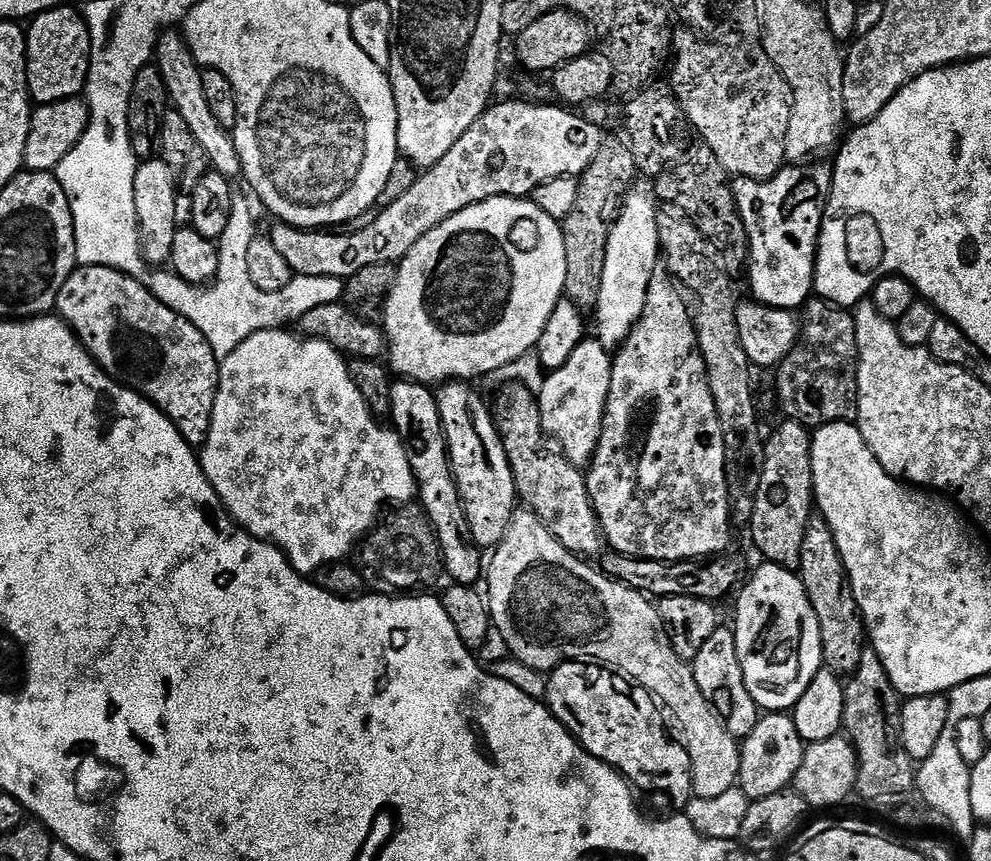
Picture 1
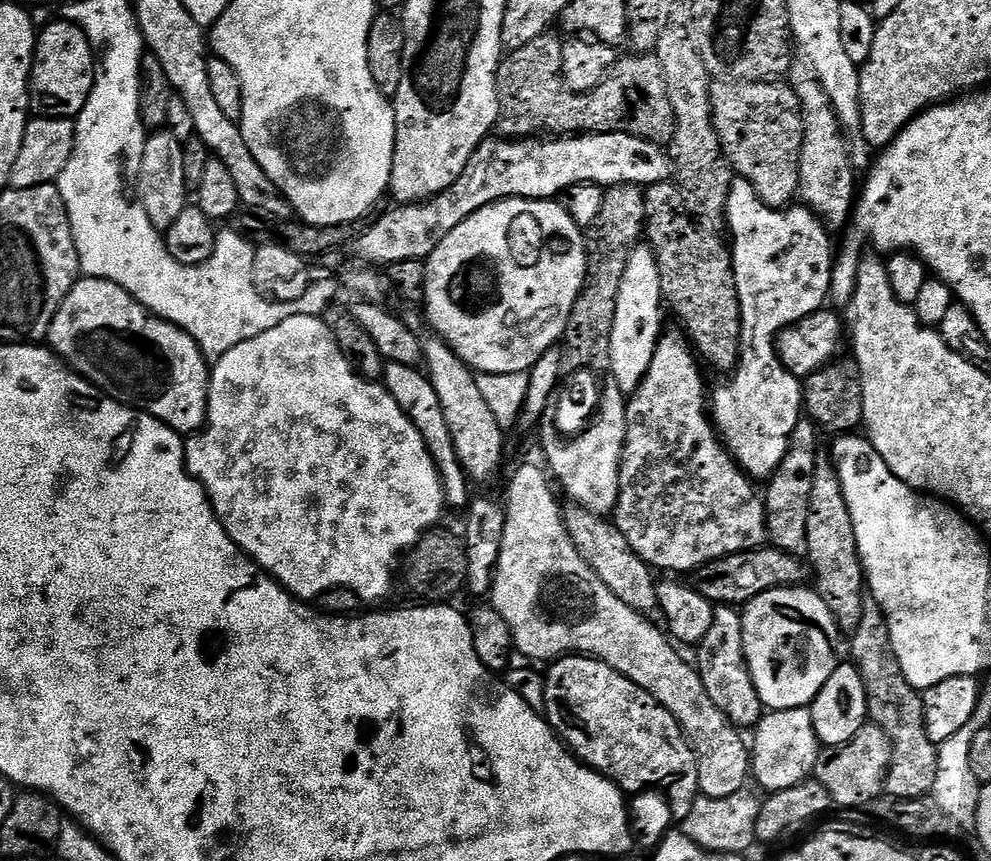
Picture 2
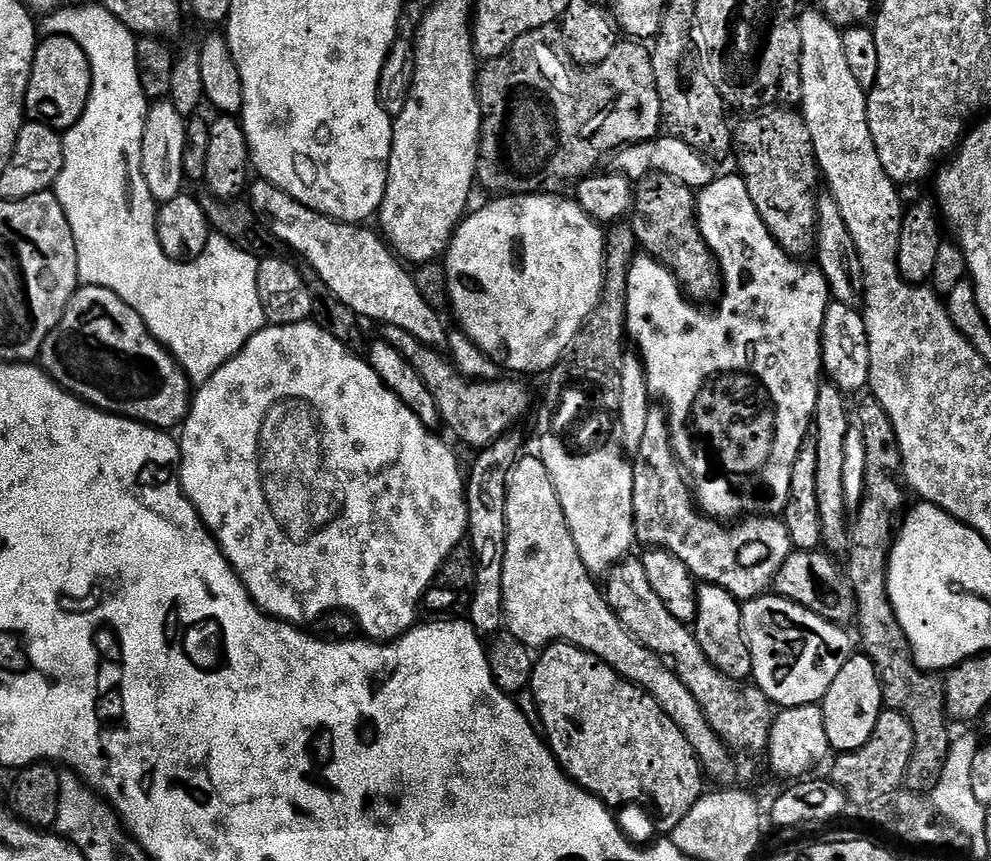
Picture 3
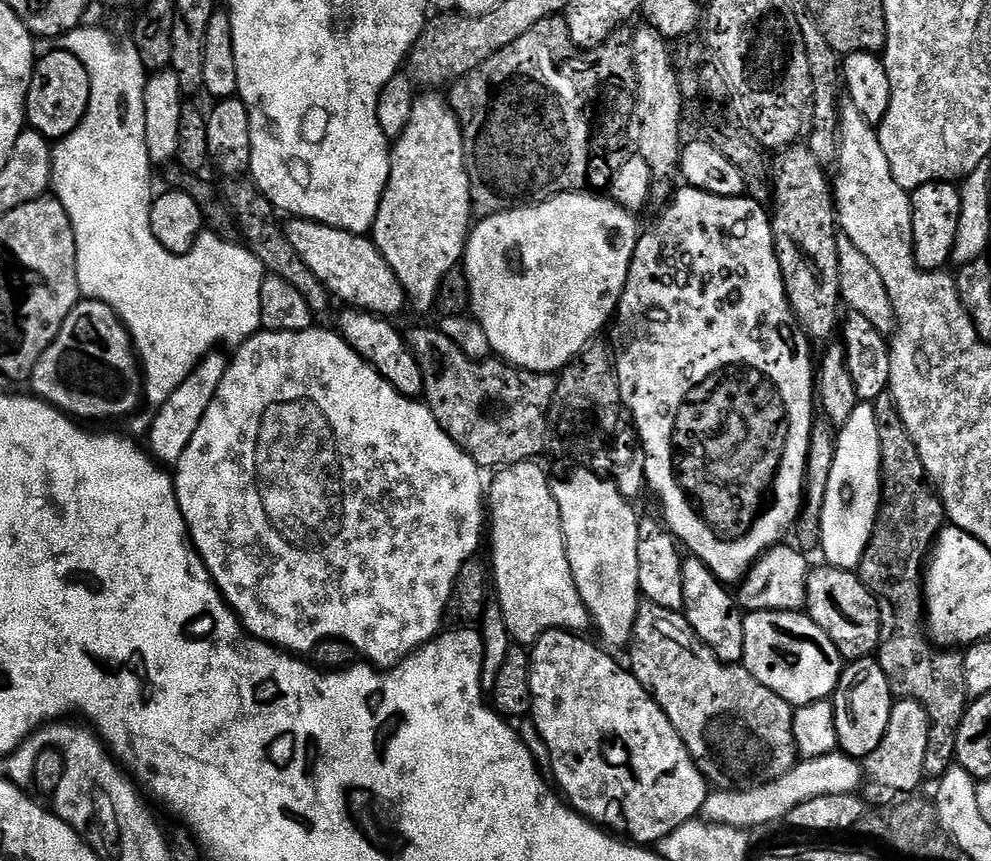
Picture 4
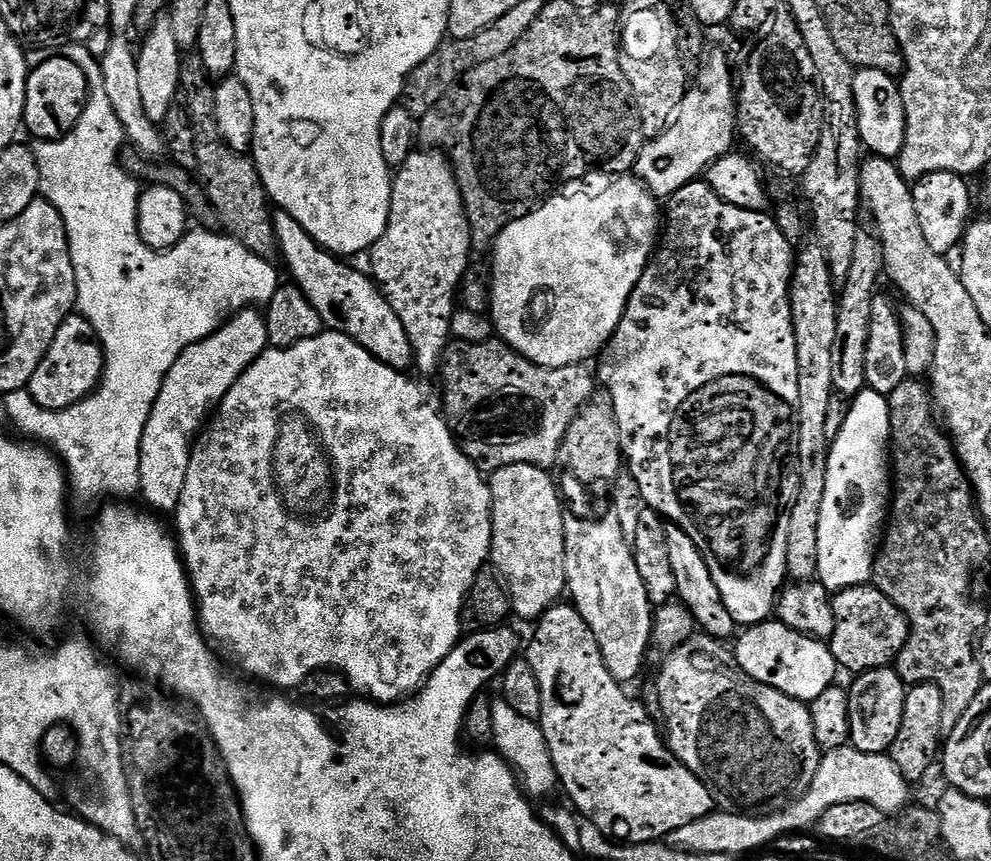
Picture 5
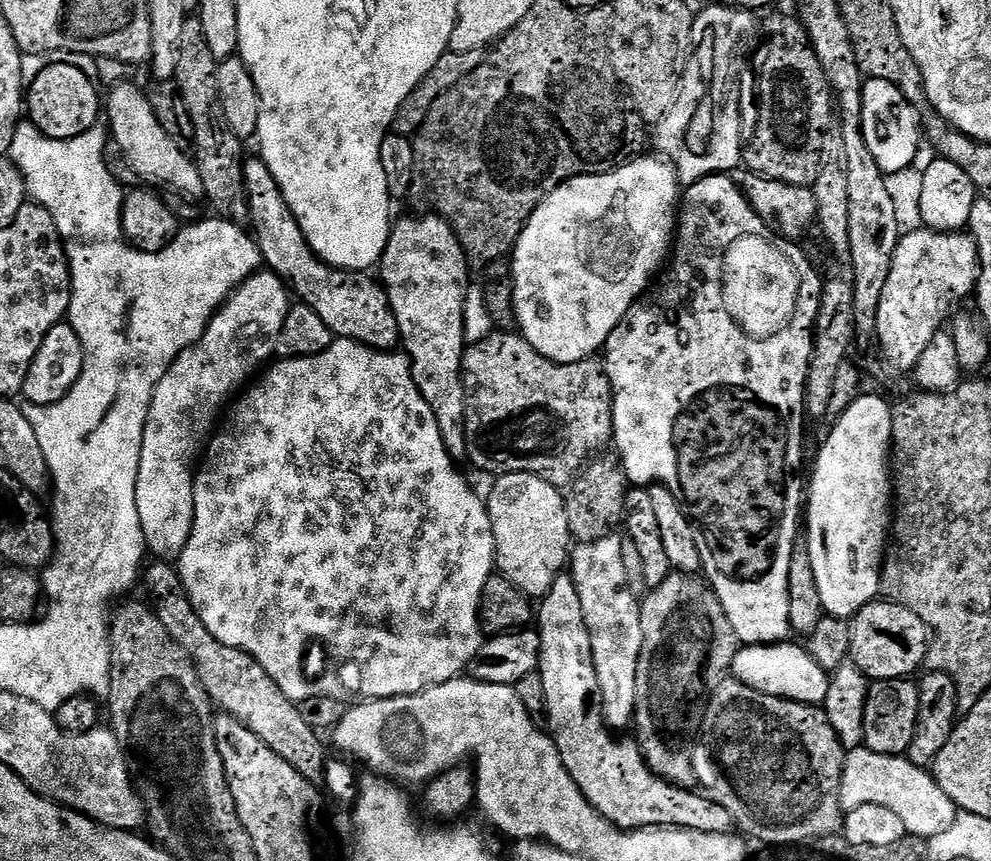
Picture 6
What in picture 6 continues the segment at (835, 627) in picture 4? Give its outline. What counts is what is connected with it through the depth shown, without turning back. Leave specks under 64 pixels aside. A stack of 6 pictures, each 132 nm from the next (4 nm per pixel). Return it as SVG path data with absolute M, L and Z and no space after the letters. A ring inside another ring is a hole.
M877 598L862 606L850 620L850 663L869 681L912 678L924 668L930 633L926 622L892 600Z

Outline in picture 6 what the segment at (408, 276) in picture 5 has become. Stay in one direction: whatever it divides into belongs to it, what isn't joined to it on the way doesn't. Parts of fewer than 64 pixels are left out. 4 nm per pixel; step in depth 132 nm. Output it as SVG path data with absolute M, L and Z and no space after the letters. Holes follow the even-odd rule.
M439 214L431 215L408 216L405 220L397 219L393 223L392 233L389 234L388 241L386 242L386 250L382 254L378 265L378 279L384 285L386 294L390 298L390 306L394 310L394 318L398 322L400 344L408 357L408 361L412 364L412 381L418 386L426 406L430 406L430 410L434 410L434 418L438 422L438 430L442 434L442 442L446 446L446 450L452 455L453 460L460 462L468 455L468 447L466 446L466 398L464 397L464 379L460 377L460 367L464 361L464 350L466 347L464 338L464 303L466 302L466 294L470 287L470 281L468 281L470 265L468 256L464 253L464 247L462 247L460 240L456 237L456 232L452 229L451 224L447 220L442 219Z

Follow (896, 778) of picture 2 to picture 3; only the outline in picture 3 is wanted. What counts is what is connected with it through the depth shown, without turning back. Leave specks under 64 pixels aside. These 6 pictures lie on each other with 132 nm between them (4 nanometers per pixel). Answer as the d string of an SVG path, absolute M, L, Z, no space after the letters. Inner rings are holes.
M867 398L860 405L855 405L854 408L854 424L855 427L859 428L862 434L862 446L866 446L866 478L864 479L864 498L860 501L858 507L854 512L854 519L850 524L850 535L848 538L848 551L846 553L846 559L848 559L848 564L846 563L846 575L848 581L852 584L852 589L856 595L856 618L855 623L860 624L860 640L858 636L858 644L862 647L863 655L870 658L870 662L874 662L876 667L876 673L880 679L880 687L884 690L884 703L887 705L891 711L901 712L905 718L910 722L910 726L914 730L914 750L910 754L910 766L906 770L904 775L904 784L906 785L907 791L918 792L921 794L931 794L934 791L935 786L938 785L938 778L942 775L942 770L945 769L945 763L947 758L947 752L950 750L950 746L954 739L953 733L948 733L948 724L950 725L950 717L948 711L944 708L944 682L939 675L924 672L912 661L912 651L910 650L910 642L906 638L906 634L902 630L902 626L898 622L898 618L894 612L894 606L890 598L888 597L888 555L892 553L892 542L898 531L898 517L905 511L906 503L904 504L904 492L906 493L905 485L902 483L902 454L900 453L900 447L898 446L898 438L894 434L894 422L890 422L890 414L886 414L886 410L883 406L879 404L874 398Z

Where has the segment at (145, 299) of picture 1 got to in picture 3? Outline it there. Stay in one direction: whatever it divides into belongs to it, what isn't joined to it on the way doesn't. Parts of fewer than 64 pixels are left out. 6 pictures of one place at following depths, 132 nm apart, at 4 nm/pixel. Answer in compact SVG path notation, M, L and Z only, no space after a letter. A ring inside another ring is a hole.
M77 287L58 326L46 338L38 360L48 377L62 385L72 396L101 408L103 412L115 412L117 416L138 420L152 428L179 429L192 406L194 388L188 383L186 373L152 337L143 318L130 306L126 306L118 294L105 288Z

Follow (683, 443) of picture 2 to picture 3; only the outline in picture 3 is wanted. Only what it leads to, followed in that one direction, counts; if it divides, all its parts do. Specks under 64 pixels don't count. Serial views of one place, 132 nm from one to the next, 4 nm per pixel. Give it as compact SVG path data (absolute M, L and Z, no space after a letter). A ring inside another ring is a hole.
M653 407L642 444L634 456L634 526L637 541L649 549L661 548L690 570L697 581L722 586L735 600L747 602L765 595L775 585L782 562L794 551L783 519L750 516L729 526L705 516L672 448L665 409Z

